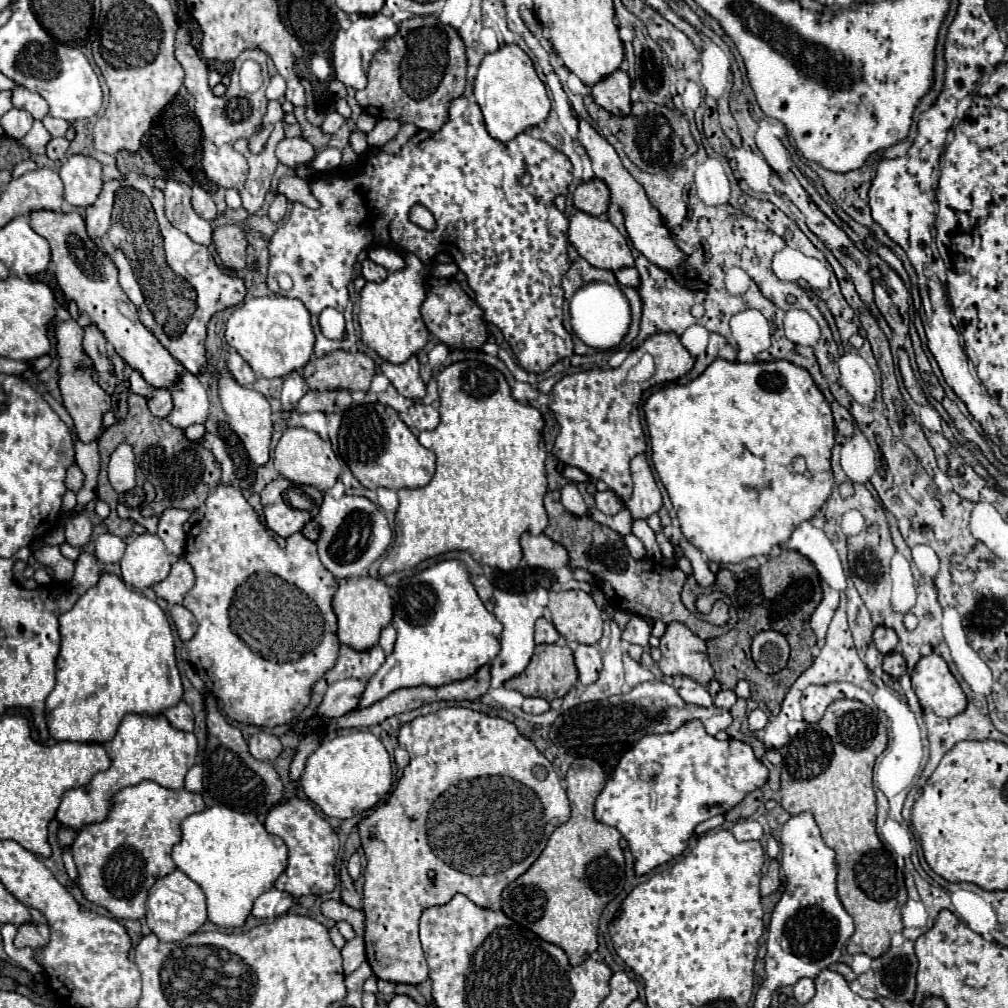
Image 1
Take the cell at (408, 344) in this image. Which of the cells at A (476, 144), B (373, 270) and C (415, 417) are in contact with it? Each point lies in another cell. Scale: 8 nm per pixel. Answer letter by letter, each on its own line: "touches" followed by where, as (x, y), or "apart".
A: touches (417, 257)
B: touches (378, 281)
C: apart

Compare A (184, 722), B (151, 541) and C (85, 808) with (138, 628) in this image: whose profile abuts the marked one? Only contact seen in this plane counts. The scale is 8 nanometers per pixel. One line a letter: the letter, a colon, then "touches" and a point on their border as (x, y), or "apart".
A: touches (172, 705)
B: touches (129, 587)
C: touches (133, 713)

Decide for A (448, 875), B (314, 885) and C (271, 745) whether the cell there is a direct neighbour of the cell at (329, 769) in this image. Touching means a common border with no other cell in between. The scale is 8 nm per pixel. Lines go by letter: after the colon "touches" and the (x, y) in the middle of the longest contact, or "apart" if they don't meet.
A: touches (386, 797)
B: touches (306, 798)
C: apart

